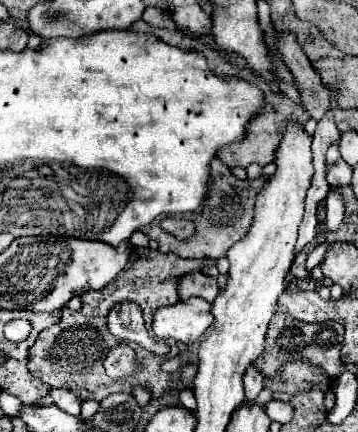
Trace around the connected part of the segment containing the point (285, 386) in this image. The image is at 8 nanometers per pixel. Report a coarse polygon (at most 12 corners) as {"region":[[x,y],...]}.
{"region":[[309,362],[285,364],[265,378],[273,392],[331,390],[331,380]]}

